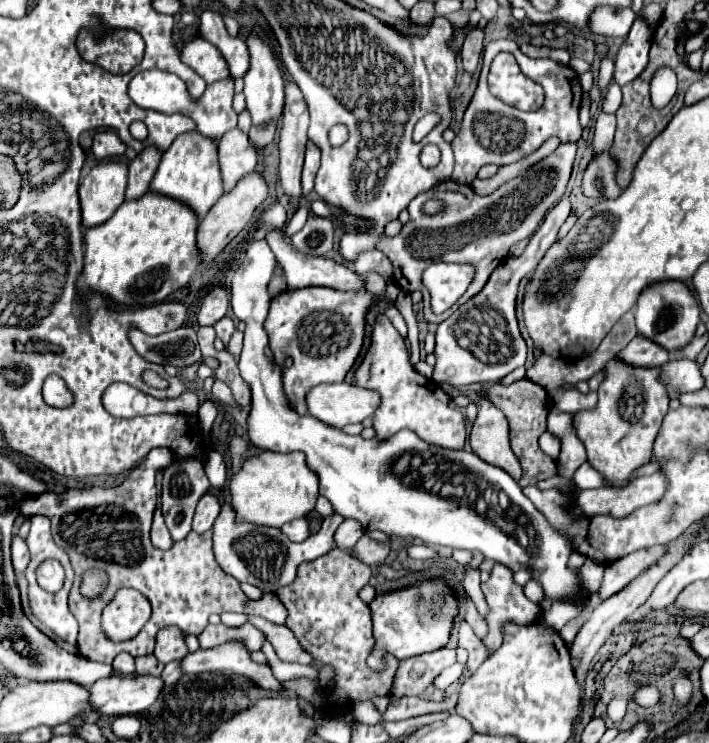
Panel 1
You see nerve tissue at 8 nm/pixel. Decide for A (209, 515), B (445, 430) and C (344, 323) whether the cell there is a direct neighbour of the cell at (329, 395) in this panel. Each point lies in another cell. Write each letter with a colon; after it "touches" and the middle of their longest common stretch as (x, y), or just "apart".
A: apart
B: touches (371, 390)
C: touches (316, 386)

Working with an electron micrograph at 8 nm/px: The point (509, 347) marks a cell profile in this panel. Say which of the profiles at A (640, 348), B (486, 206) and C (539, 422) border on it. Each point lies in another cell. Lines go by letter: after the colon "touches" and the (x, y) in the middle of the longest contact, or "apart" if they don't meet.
A: apart
B: touches (477, 293)
C: touches (488, 383)

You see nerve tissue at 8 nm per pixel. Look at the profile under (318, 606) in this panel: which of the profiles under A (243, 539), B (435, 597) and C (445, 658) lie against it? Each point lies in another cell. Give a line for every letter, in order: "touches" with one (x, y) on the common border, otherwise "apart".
A: touches (299, 566)
B: touches (375, 645)
C: touches (393, 677)

